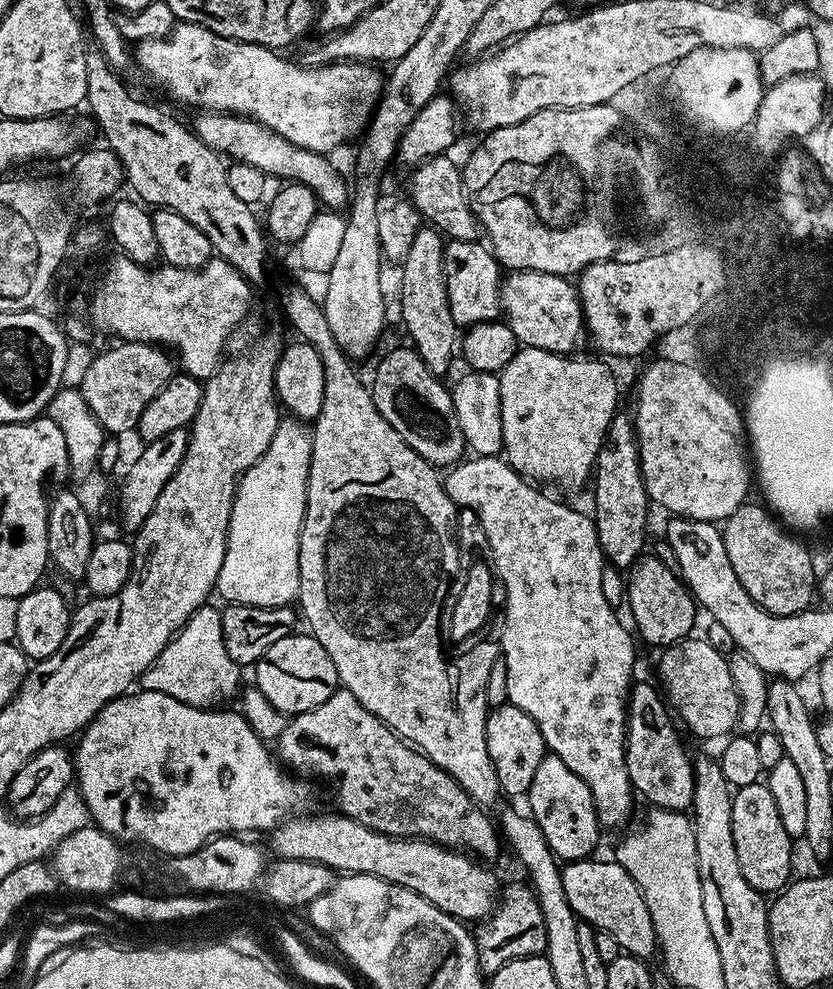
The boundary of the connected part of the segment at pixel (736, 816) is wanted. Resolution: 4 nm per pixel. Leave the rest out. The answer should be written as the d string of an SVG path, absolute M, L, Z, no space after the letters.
M757 782L733 791L732 825L734 850L738 854L738 863L742 866L746 882L750 882L754 890L765 894L776 894L787 888L794 876L792 873L794 838L786 834L786 826L782 826L778 805L774 802L774 794L770 794L767 783Z

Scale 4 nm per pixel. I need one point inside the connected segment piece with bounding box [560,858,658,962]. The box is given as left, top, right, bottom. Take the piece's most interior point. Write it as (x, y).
(600, 892)

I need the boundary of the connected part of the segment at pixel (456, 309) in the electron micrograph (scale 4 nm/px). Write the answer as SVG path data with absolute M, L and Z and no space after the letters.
M448 240L444 245L446 294L450 298L450 314L454 314L454 322L458 326L466 322L496 318L502 312L500 307L502 265L492 255L491 247L481 244L476 240Z

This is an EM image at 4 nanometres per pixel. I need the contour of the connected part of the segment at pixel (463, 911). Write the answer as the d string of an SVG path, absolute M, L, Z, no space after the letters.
M297 814L290 816L287 820L283 820L283 822L271 829L270 835L272 835L272 848L276 851L275 855L279 857L279 859L285 860L286 858L302 858L303 860L309 860L310 862L322 862L324 866L332 869L333 873L336 874L351 874L354 876L357 876L358 874L366 874L367 876L377 876L386 882L402 886L406 890L414 890L414 894L418 894L422 898L426 898L434 906L438 906L446 914L455 916L456 919L461 922L469 922L468 920L476 920L475 922L480 922L492 915L492 910L498 903L498 888L496 892L496 876L490 869L488 869L491 867L489 867L487 863L473 858L469 855L469 853L463 850L444 848L442 845L436 844L432 840L421 840L419 838L409 838L407 836L387 836L378 830L370 830L370 826L362 826L362 822L354 822L354 818L350 818L349 816L345 816L343 814L335 814L336 816L312 815L313 814Z

